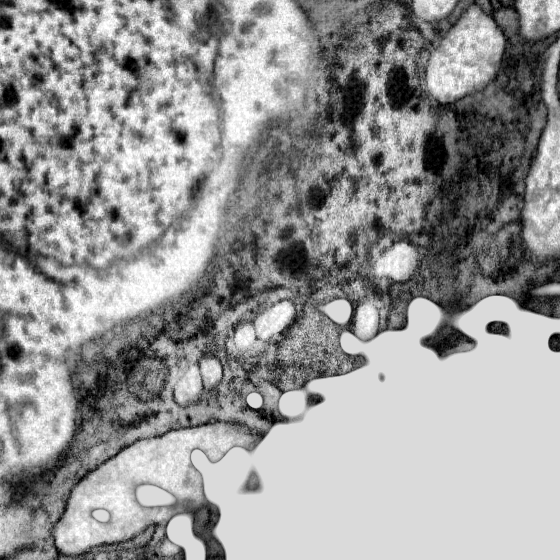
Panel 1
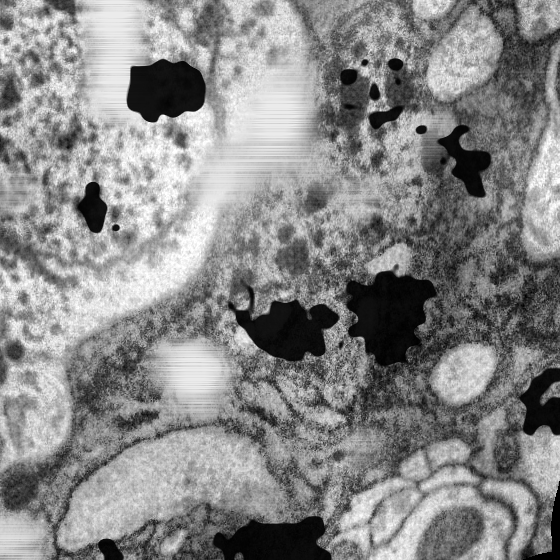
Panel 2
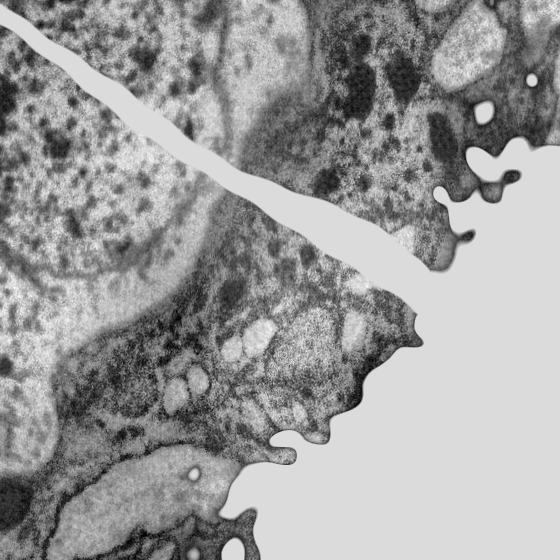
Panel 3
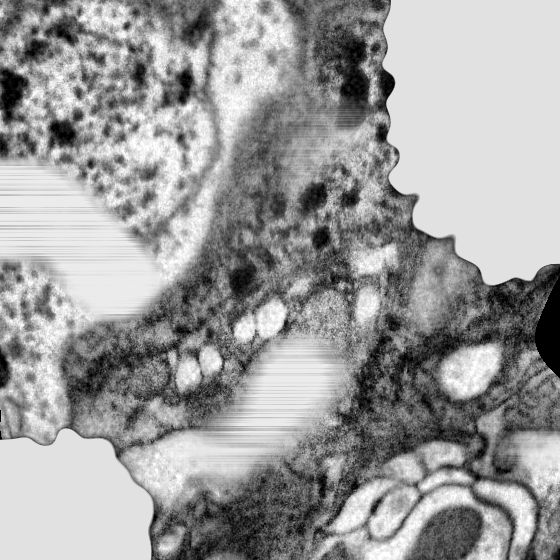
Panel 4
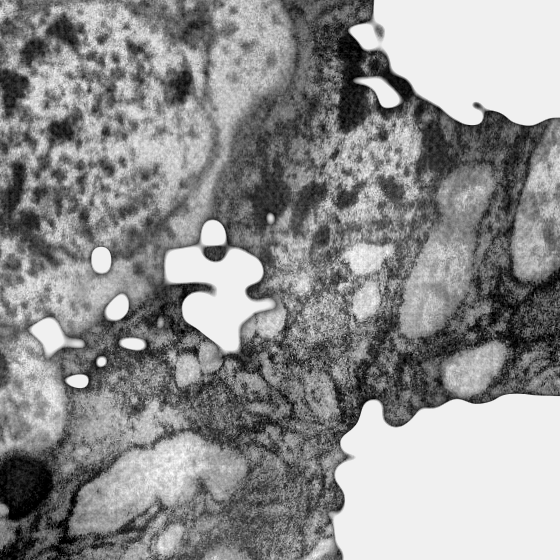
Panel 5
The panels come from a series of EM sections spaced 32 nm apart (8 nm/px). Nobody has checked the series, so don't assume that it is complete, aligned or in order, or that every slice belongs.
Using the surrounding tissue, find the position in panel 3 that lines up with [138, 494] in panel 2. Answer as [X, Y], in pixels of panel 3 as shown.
[126, 510]

